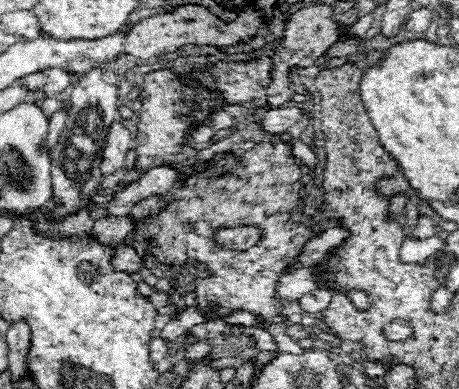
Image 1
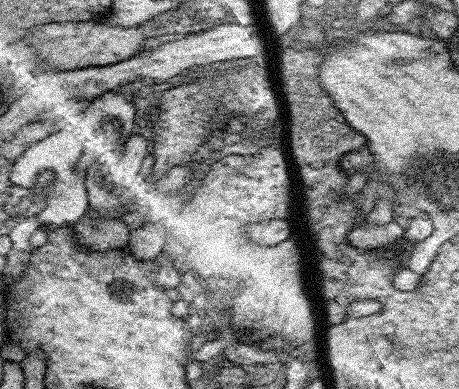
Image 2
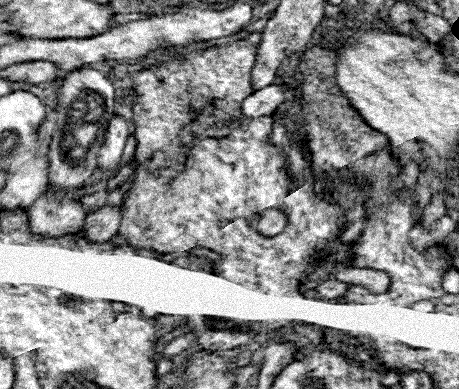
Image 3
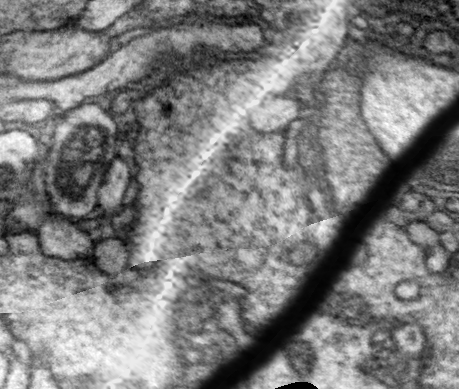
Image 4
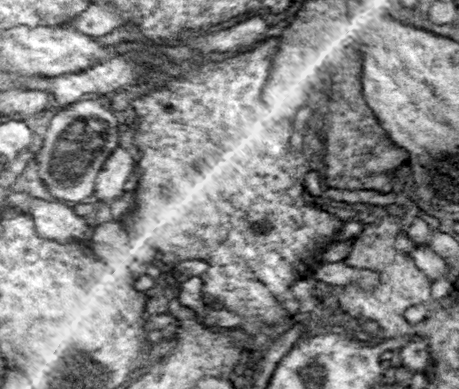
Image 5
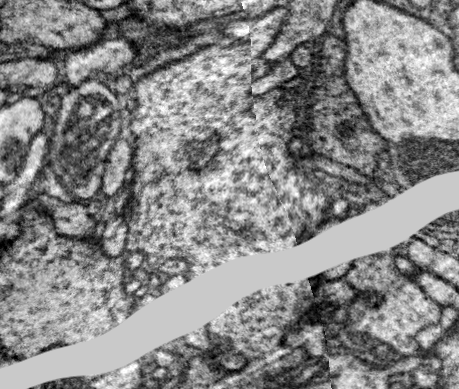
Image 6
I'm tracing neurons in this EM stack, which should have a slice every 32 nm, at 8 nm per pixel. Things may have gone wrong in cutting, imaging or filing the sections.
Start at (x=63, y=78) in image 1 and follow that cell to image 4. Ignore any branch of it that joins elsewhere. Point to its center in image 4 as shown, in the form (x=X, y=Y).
(x=16, y=111)

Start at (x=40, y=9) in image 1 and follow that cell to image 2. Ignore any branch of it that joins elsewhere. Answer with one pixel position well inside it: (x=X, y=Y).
(x=74, y=45)

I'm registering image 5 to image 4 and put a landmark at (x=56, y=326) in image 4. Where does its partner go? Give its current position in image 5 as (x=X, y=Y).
(x=28, y=324)

